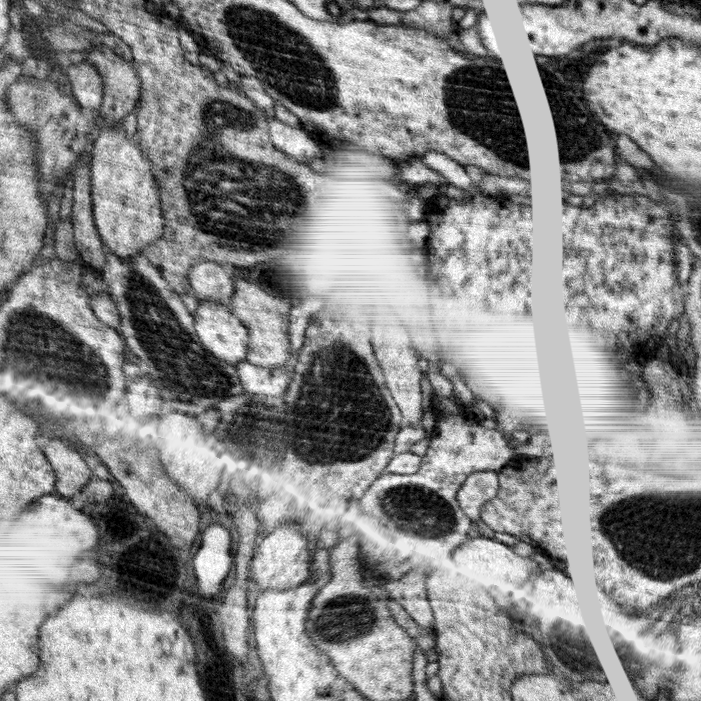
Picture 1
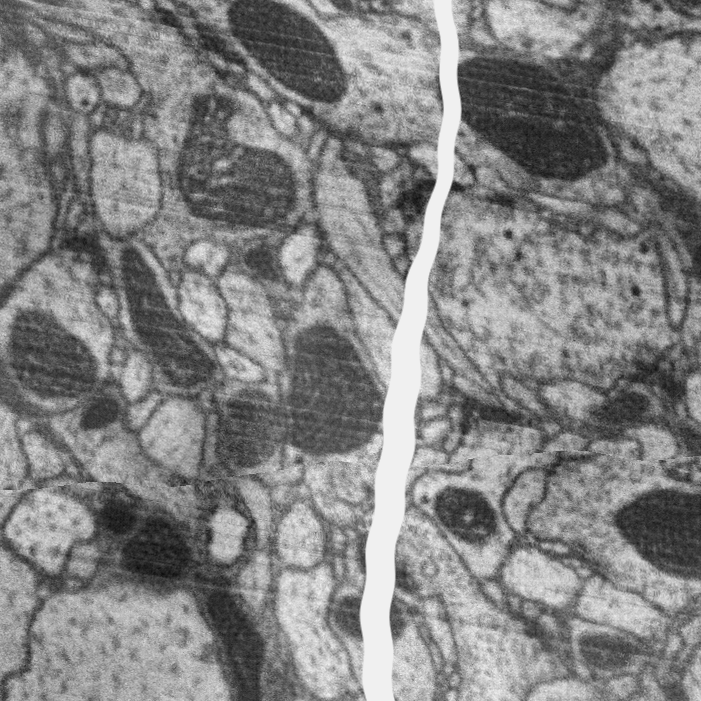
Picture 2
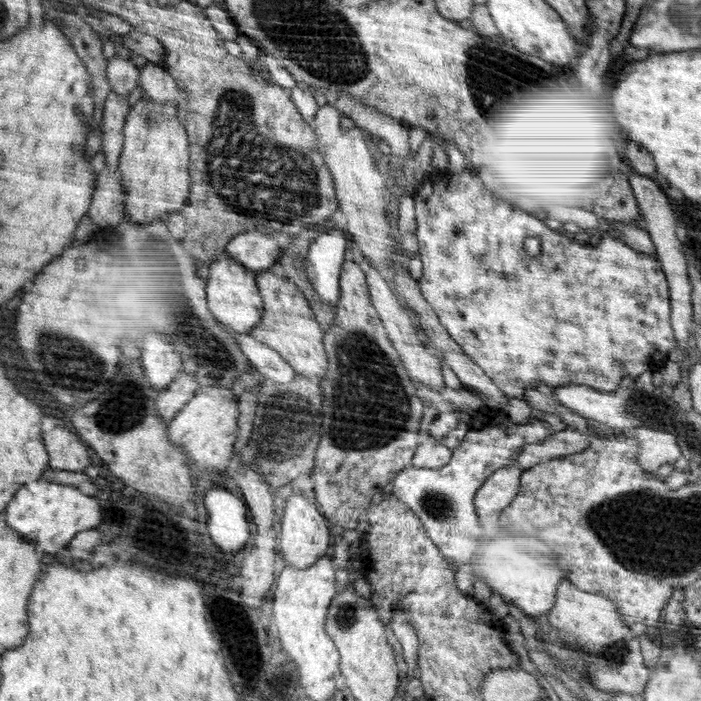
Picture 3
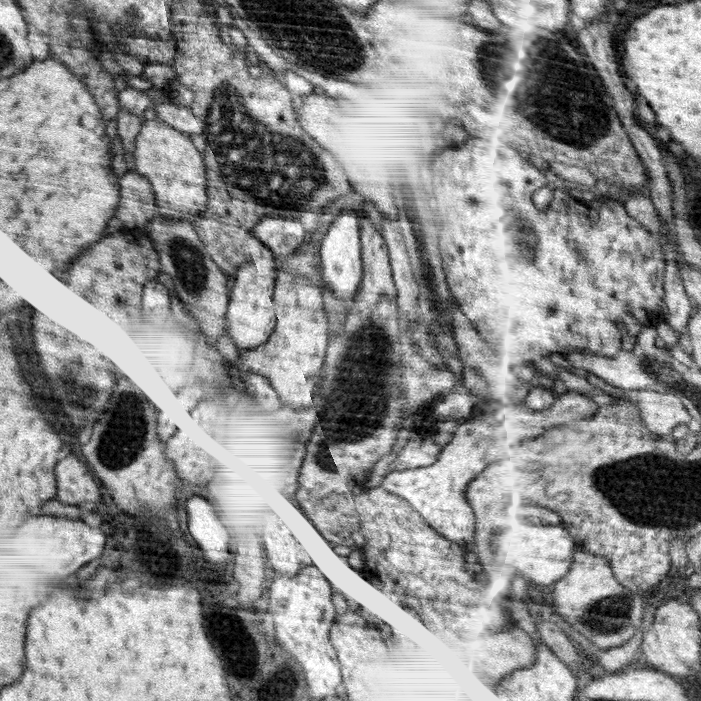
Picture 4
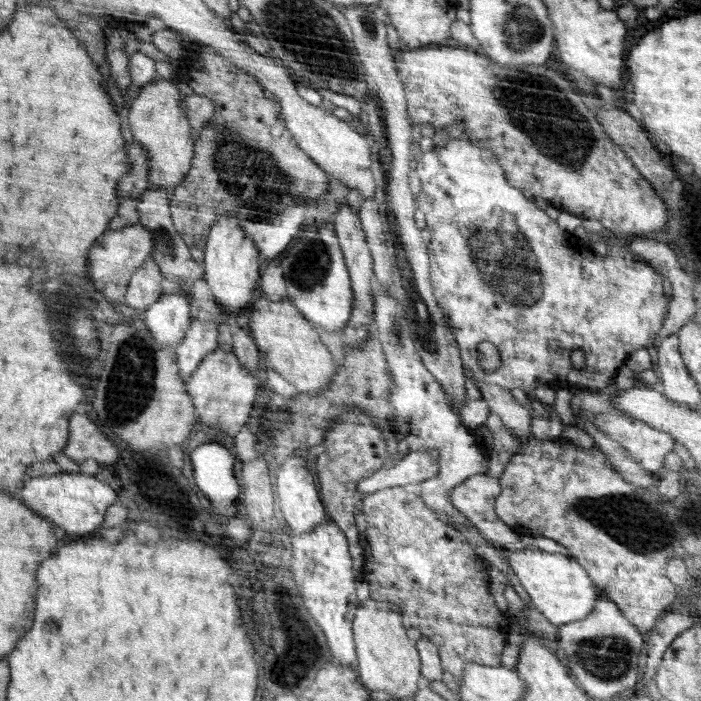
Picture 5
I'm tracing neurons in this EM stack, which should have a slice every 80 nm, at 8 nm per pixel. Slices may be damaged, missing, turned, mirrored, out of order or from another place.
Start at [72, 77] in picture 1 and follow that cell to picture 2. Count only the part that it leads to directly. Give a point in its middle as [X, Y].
[83, 92]

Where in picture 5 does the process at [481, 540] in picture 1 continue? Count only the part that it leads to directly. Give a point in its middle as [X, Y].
[559, 587]

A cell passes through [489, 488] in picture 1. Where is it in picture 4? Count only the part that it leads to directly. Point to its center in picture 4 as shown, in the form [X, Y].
[496, 484]

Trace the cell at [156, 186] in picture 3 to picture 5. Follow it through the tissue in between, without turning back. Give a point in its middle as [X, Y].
[156, 120]

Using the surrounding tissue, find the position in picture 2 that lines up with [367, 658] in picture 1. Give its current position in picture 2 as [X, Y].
[400, 671]

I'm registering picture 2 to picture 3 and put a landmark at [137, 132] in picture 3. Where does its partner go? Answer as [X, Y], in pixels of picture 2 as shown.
[108, 139]

